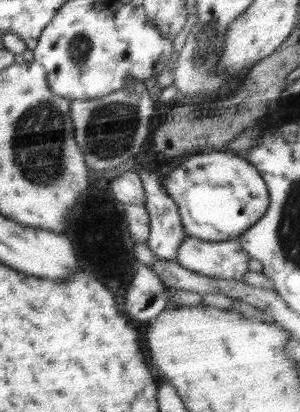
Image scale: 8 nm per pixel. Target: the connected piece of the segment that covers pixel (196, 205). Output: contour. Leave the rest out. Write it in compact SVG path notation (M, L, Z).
M231 150L192 155L171 171L163 184L177 203L185 234L202 241L237 239L267 212L270 203L269 190L258 170Z

